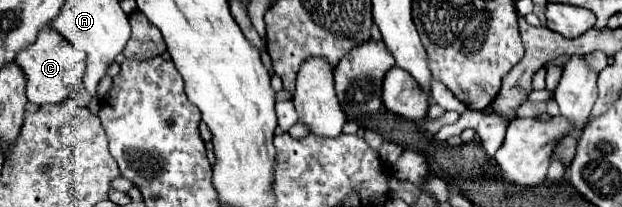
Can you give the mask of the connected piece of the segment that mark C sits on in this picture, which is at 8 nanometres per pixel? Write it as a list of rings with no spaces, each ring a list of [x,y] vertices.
[[[51,23],[45,25],[37,35],[37,41],[29,45],[29,49],[21,49],[21,53],[17,53],[17,65],[21,65],[27,77],[27,99],[35,105],[45,105],[61,103],[67,97],[71,97],[75,91],[83,87],[85,59],[87,59],[85,51],[77,49],[75,45],[69,45],[69,41],[65,41],[51,27]]]

